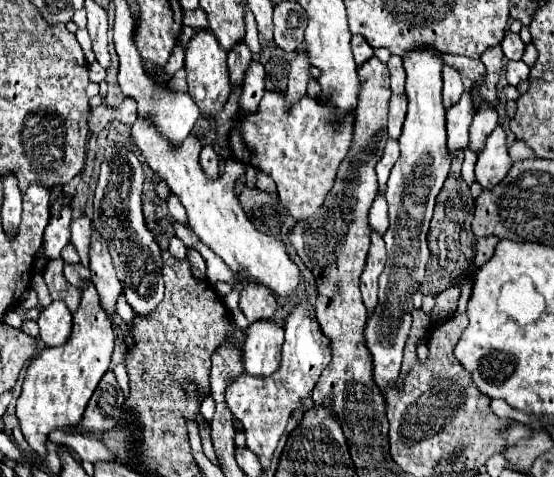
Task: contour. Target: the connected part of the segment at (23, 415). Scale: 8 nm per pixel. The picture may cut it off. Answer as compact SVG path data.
M83 280L81 302L77 312L73 312L71 338L63 346L45 348L33 358L25 372L23 390L17 400L17 418L21 432L37 454L45 456L45 442L51 430L71 428L81 422L91 394L95 392L101 376L109 370L111 354L113 324L99 302L99 294L93 282Z

